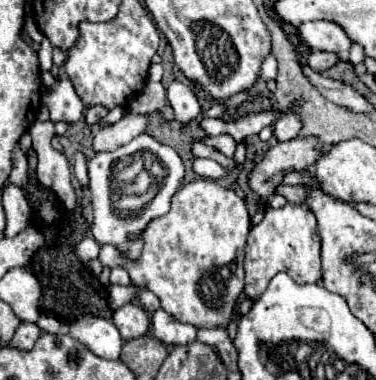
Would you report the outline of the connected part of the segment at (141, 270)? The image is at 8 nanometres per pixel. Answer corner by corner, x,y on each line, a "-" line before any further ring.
194,180
184,184
170,200
170,212
162,218
154,218
140,232
144,242
142,254
138,260
130,260
124,252
120,252
112,244
104,244
100,248
98,260
102,266
122,266
126,268
134,286
154,292
160,298
162,310
172,314
176,320
192,324
196,328
216,328
228,326
232,310
236,306
236,298
244,290
244,246
246,236
250,232
250,218
244,200
240,200
234,190
220,186
214,180

